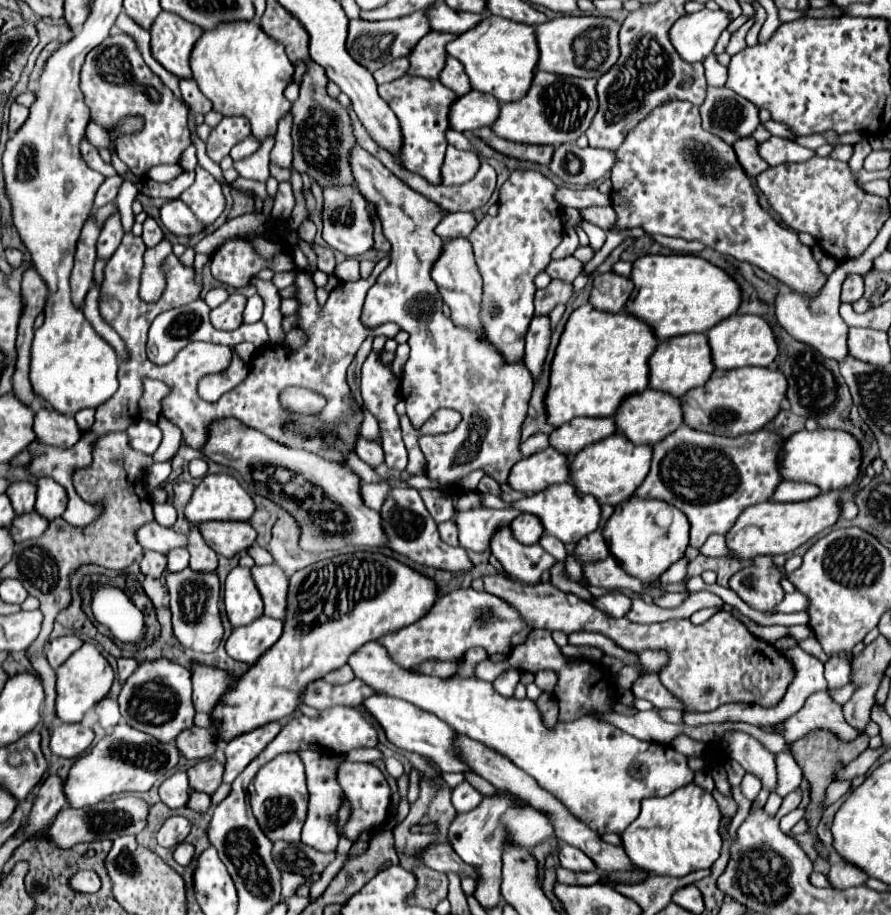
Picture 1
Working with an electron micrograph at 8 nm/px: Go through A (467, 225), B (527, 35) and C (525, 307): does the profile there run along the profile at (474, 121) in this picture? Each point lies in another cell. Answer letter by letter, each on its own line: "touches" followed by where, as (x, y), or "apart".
A: apart
B: touches (487, 93)
C: apart

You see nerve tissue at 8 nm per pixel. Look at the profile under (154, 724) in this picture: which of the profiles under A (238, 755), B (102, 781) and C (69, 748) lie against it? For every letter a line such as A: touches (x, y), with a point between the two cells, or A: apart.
A: apart
B: touches (138, 729)
C: apart

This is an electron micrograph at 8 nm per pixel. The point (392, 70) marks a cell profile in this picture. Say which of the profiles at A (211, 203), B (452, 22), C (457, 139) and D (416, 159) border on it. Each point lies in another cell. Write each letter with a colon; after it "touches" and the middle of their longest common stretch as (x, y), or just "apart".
A: apart
B: apart
C: apart
D: touches (393, 80)

